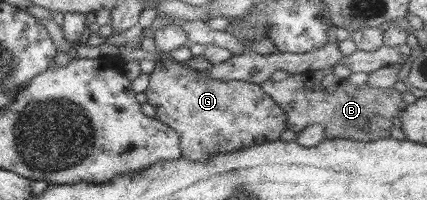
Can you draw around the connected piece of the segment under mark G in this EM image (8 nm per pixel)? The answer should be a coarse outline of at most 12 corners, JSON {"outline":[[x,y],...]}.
{"outline":[[157,60],[144,93],[209,161],[279,140],[286,113],[259,84]]}

